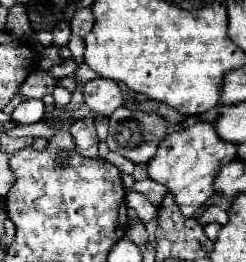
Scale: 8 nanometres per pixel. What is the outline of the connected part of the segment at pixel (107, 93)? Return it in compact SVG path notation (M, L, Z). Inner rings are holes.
M102 77L88 81L82 93L84 93L84 103L92 111L104 117L110 117L110 113L114 113L114 109L124 103L118 83L110 79L102 79Z

